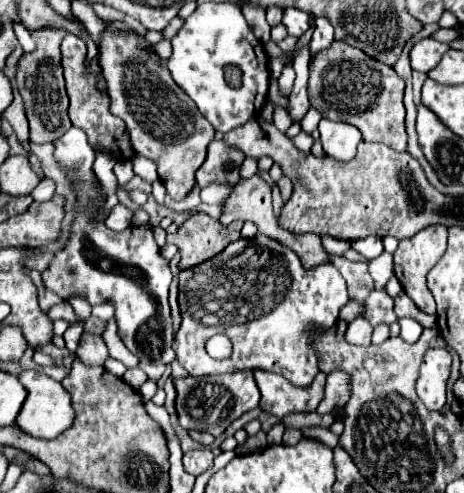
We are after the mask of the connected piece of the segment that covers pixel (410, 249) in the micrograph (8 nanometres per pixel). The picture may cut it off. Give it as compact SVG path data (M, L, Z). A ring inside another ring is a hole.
M428 226L420 234L408 238L408 240L400 240L400 244L394 252L394 274L396 274L396 278L400 280L408 298L426 314L436 314L436 302L434 302L432 292L426 286L426 274L436 266L440 256L444 256L446 236L448 236L448 232L446 232L444 226Z

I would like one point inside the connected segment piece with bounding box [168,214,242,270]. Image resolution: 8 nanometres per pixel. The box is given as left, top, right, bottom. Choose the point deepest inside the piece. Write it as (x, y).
(200, 238)

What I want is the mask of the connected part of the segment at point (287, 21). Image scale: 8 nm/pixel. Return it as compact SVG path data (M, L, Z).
M286 8L282 22L288 28L288 34L296 38L302 36L308 28L312 28L312 18L306 12L300 12L298 8Z

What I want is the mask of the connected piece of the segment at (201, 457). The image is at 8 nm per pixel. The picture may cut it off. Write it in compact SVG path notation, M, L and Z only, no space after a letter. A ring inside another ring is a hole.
M202 448L202 450L192 450L192 452L186 452L182 462L184 462L184 470L192 476L198 476L202 472L206 472L208 468L212 468L212 450L210 448Z

